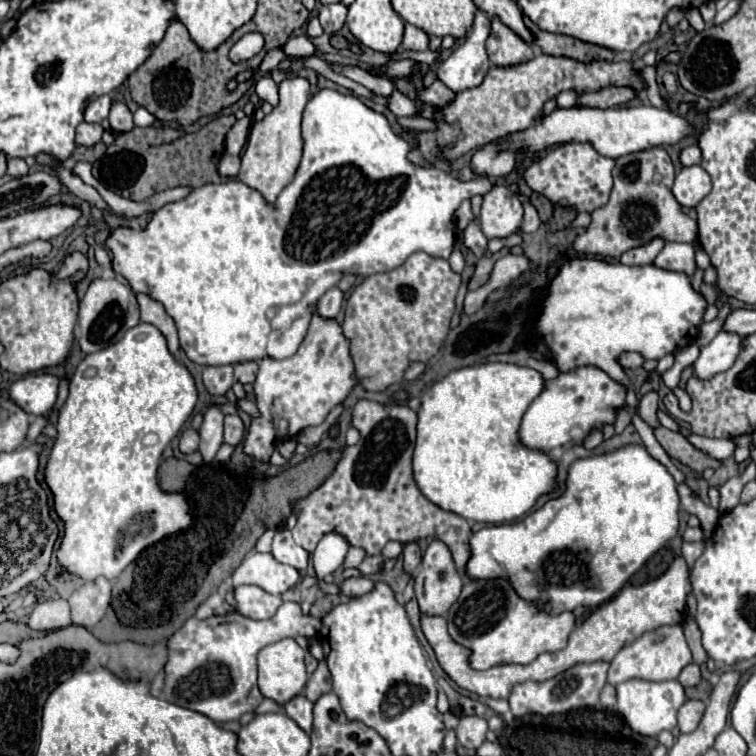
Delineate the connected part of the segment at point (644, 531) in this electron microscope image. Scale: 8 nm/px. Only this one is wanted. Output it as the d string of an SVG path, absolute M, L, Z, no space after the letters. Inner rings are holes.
M644 444L576 460L568 470L564 494L548 500L542 508L534 510L520 522L484 526L470 536L466 576L470 580L506 578L516 594L538 610L544 610L546 604L550 604L552 616L578 606L596 608L610 600L652 554L676 536L678 510L680 500L674 478L646 452Z

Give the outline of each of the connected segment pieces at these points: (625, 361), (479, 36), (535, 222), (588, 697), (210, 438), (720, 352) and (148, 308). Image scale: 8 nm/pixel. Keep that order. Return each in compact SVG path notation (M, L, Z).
M624 352L618 360L622 368L640 368L644 364L644 358L638 352Z
M478 10L474 26L464 40L444 62L438 64L436 76L452 92L462 92L474 86L480 86L484 80L490 62L486 56L486 38L490 34L490 18Z
M524 202L524 220L522 220L522 232L536 232L540 226L538 212L532 204Z
M590 662L590 664L576 664L568 668L566 672L544 680L544 682L522 682L516 684L510 692L510 710L514 716L524 716L524 714L540 714L540 716L550 716L550 714L566 714L576 708L586 708L586 706L596 706L600 700L600 692L606 684L606 674L608 674L608 662Z
M210 406L204 412L204 420L200 426L200 454L204 462L212 462L218 448L222 446L222 420L224 414L218 410L218 406Z
M718 332L710 344L700 348L700 356L692 366L694 376L700 380L710 380L716 374L728 370L740 352L740 340L742 338L738 334Z
M136 294L138 298L138 304L140 304L140 320L142 322L148 322L148 324L154 324L166 338L168 342L168 350L176 356L178 350L180 350L180 344L178 344L178 336L176 336L176 326L172 322L172 318L166 314L166 310L162 308L162 304L158 304L156 300L152 300L150 296L146 294Z

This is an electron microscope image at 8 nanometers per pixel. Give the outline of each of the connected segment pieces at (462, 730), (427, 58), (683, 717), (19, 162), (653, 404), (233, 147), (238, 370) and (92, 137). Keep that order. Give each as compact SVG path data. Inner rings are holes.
M462 716L456 728L458 742L464 748L472 748L472 750L476 750L486 740L486 732L488 732L488 724L480 716Z
M398 50L396 54L400 54L402 58L412 58L418 62L426 62L426 64L438 64L440 60L440 50L426 50L426 52L410 52L410 50Z
M686 700L682 704L682 708L678 710L678 728L682 734L694 732L694 728L700 724L702 716L704 716L706 704L700 700Z
M10 158L8 160L8 174L18 178L18 176L26 176L28 174L28 166L22 158Z
M656 392L644 394L642 400L640 400L640 406L638 406L638 414L650 428L658 428L660 426L656 412L658 412L658 394Z
M248 116L238 120L232 126L232 130L226 136L226 154L240 154L242 152L242 148L246 146L246 140L248 140L250 126L252 126L252 118L248 118Z
M238 362L234 364L234 378L242 384L252 384L258 374L258 362Z
M80 122L76 128L76 144L80 146L94 146L102 140L104 128L100 124L90 124L90 122Z

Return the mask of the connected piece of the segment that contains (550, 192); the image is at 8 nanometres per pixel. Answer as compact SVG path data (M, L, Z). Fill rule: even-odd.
M562 144L552 150L548 150L546 156L534 160L526 172L524 180L526 184L548 198L552 204L558 204L562 208L574 208L576 212L588 212L592 214L596 208L606 206L612 190L612 170L614 160L600 156L590 144Z

